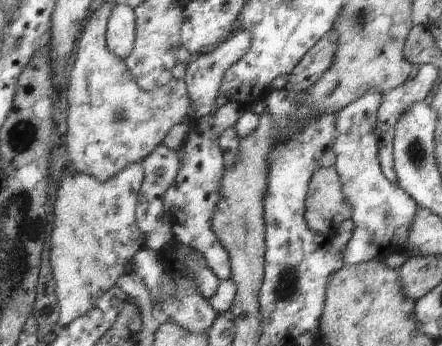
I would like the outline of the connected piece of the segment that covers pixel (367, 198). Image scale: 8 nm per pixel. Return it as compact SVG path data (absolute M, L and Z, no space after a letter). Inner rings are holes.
M367 90L357 100L352 101L345 108L335 113L334 126L338 130L338 135L335 136L331 149L335 154L333 167L337 170L338 177L341 179L342 192L345 194L347 205L350 206L350 219L353 221L351 238L340 253L345 266L351 264L357 265L369 260L381 262L389 253L399 249L403 243L406 243L409 228L418 208L415 200L412 200L399 186L391 183L380 170L374 123L381 96L377 90Z

